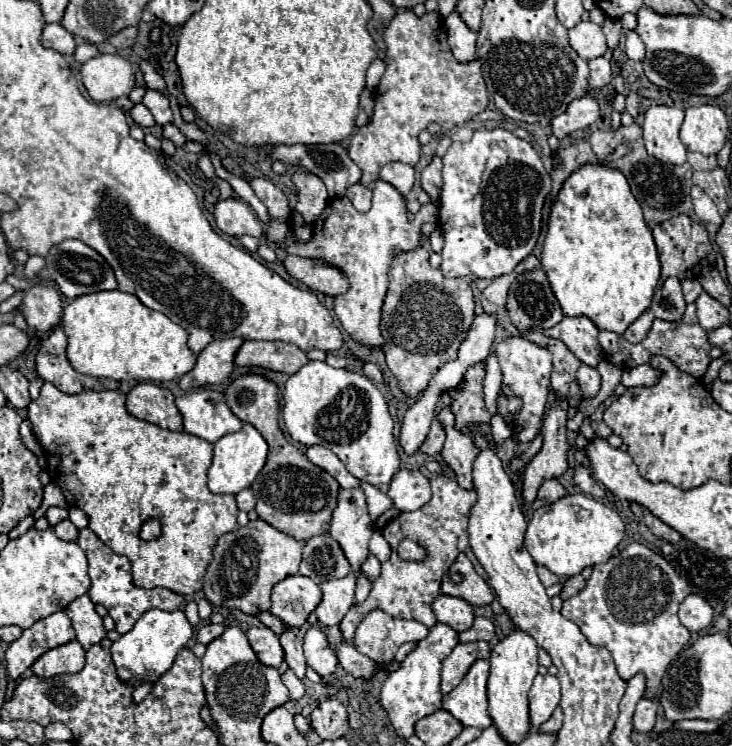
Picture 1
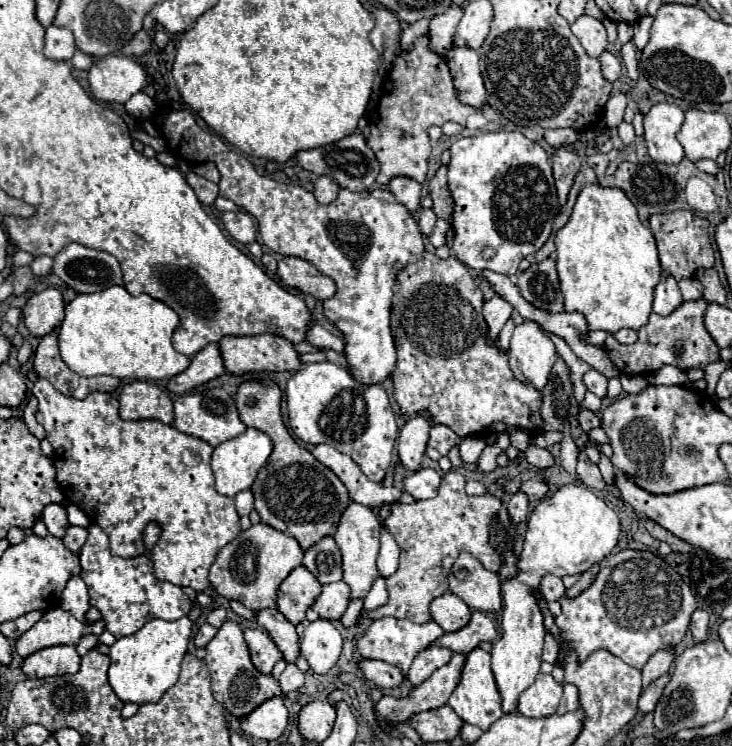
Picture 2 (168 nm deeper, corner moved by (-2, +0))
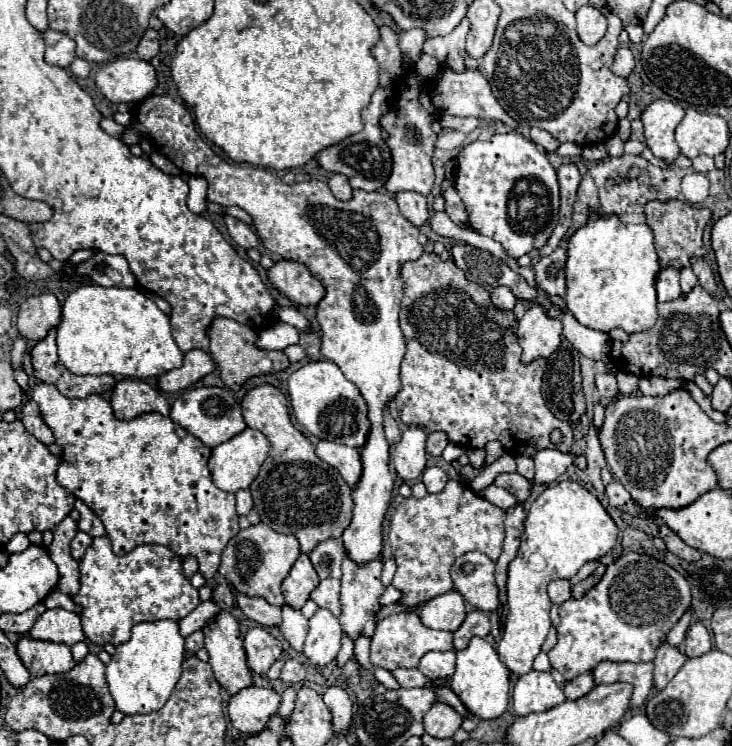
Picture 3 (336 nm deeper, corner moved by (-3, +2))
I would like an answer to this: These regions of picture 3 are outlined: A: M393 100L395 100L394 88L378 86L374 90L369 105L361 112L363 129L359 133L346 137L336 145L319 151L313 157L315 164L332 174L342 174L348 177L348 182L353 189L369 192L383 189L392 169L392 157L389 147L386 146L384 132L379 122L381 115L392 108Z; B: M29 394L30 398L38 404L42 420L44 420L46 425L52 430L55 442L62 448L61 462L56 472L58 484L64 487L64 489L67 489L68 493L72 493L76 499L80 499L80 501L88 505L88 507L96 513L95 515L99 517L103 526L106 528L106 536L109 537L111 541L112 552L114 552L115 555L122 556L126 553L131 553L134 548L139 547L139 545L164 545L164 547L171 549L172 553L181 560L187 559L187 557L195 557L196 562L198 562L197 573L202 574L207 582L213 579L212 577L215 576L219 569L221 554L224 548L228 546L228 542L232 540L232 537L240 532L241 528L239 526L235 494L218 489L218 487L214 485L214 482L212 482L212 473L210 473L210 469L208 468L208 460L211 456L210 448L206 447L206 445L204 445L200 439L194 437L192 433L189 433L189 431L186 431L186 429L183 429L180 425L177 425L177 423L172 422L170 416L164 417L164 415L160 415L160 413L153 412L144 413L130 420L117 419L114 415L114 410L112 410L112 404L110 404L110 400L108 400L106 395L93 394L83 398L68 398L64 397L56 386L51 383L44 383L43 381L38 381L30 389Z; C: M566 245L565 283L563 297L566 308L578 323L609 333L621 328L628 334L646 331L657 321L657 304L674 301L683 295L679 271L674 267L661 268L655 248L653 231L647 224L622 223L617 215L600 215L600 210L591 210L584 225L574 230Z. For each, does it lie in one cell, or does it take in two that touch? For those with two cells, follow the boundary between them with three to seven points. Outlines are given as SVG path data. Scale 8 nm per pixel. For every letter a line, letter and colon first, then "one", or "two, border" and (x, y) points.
A: one
B: one
C: two, border (661, 268), (656, 275), (654, 286), (657, 303)

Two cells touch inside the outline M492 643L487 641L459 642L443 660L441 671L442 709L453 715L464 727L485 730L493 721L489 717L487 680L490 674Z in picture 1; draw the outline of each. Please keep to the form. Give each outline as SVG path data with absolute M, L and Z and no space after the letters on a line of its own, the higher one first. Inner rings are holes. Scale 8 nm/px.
M487 641L459 642L443 660L441 671L441 693L449 693L461 683L471 665L478 659L489 660L492 643Z
M475 661L461 683L449 693L442 694L442 709L453 715L464 727L487 729L493 723L487 711L489 674L490 661Z

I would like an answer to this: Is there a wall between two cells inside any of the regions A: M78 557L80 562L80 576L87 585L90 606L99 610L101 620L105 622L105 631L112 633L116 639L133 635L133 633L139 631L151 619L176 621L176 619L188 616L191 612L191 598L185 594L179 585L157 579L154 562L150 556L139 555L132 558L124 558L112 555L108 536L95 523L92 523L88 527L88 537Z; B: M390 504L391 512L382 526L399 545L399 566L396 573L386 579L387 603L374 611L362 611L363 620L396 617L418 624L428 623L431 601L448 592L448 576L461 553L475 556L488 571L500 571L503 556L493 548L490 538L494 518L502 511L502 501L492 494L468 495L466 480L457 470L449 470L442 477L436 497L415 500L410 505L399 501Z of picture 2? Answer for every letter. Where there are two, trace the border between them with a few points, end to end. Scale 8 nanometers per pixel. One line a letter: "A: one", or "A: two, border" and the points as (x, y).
A: one
B: one

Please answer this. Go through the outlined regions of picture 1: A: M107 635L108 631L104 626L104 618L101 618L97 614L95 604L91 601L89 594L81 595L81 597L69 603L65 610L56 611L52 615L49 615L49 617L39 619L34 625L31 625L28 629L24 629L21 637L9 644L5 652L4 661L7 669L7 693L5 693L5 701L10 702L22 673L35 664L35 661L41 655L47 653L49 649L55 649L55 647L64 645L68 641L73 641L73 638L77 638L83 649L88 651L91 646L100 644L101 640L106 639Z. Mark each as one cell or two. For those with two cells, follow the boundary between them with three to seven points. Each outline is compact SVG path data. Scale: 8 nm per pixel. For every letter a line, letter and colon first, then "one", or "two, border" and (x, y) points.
A: two, border (64, 610), (72, 624), (75, 637)

